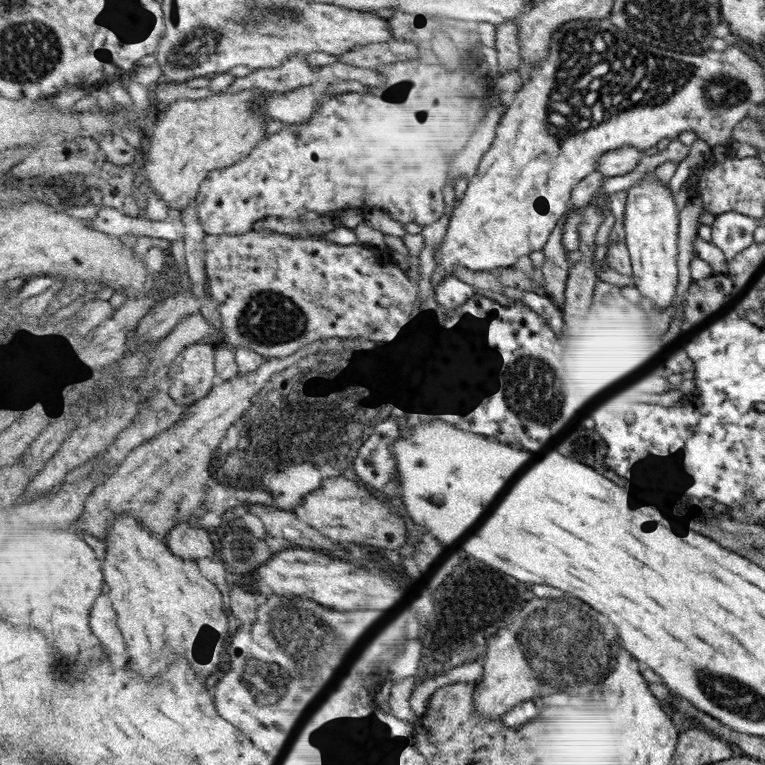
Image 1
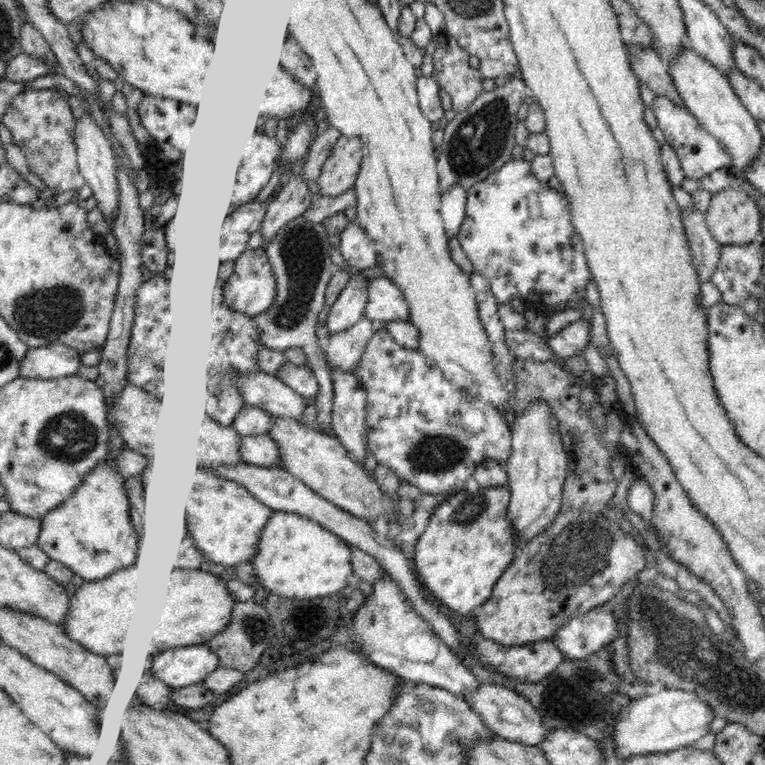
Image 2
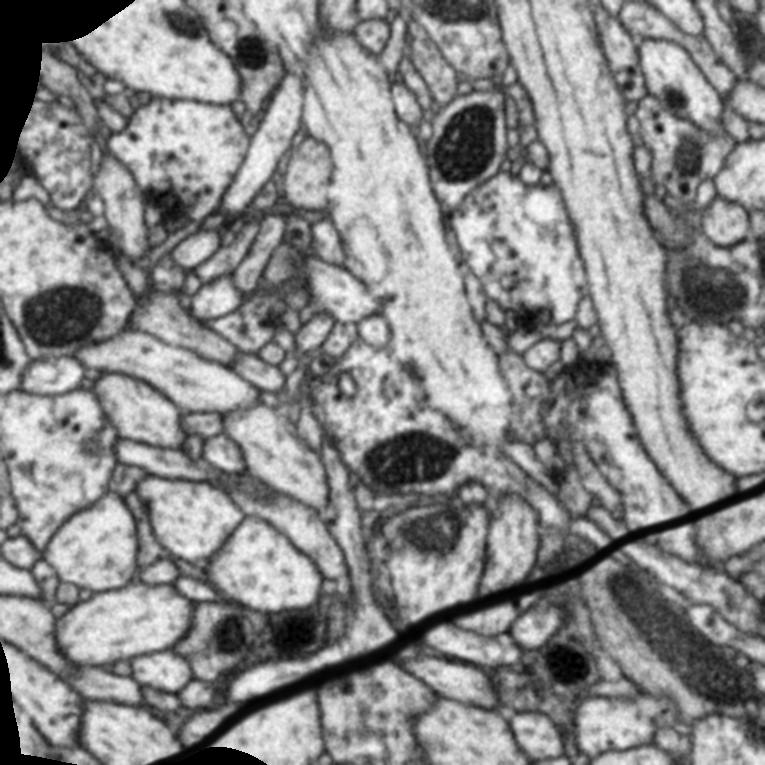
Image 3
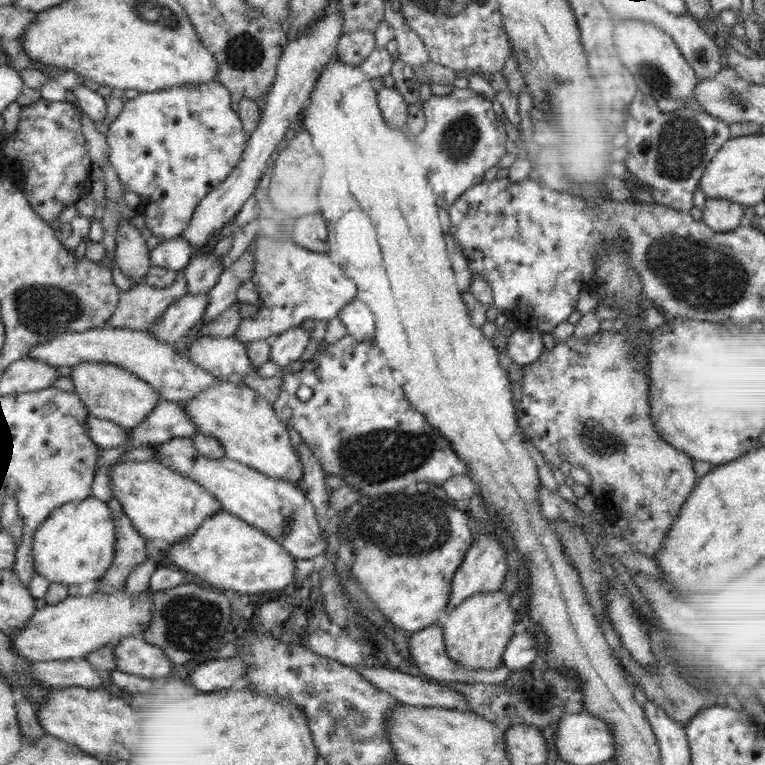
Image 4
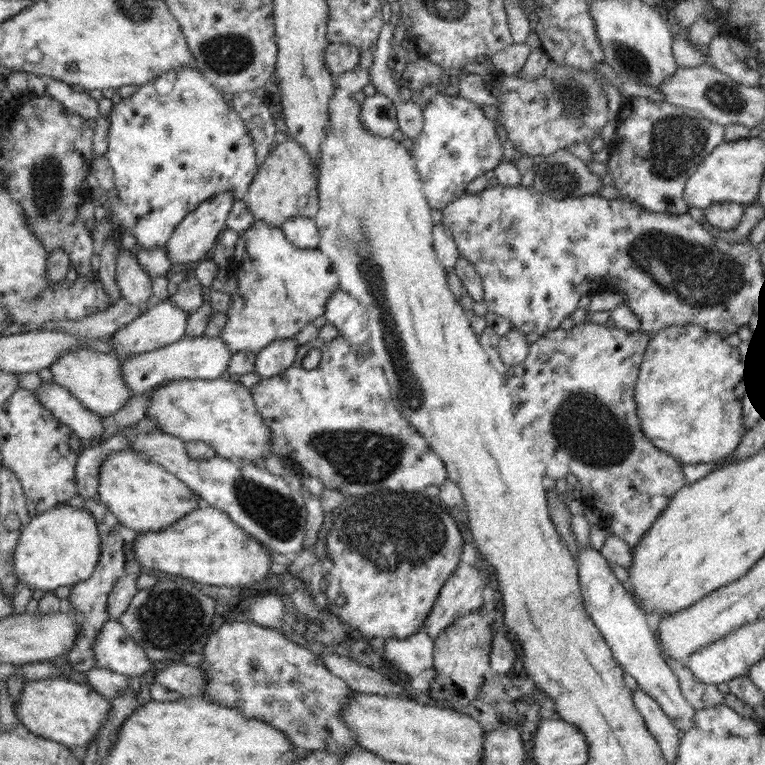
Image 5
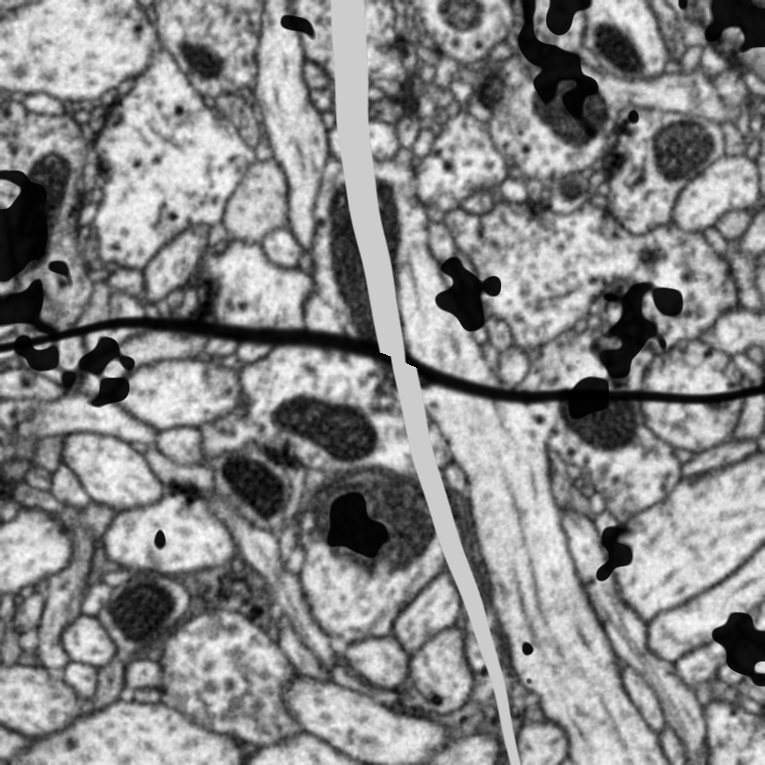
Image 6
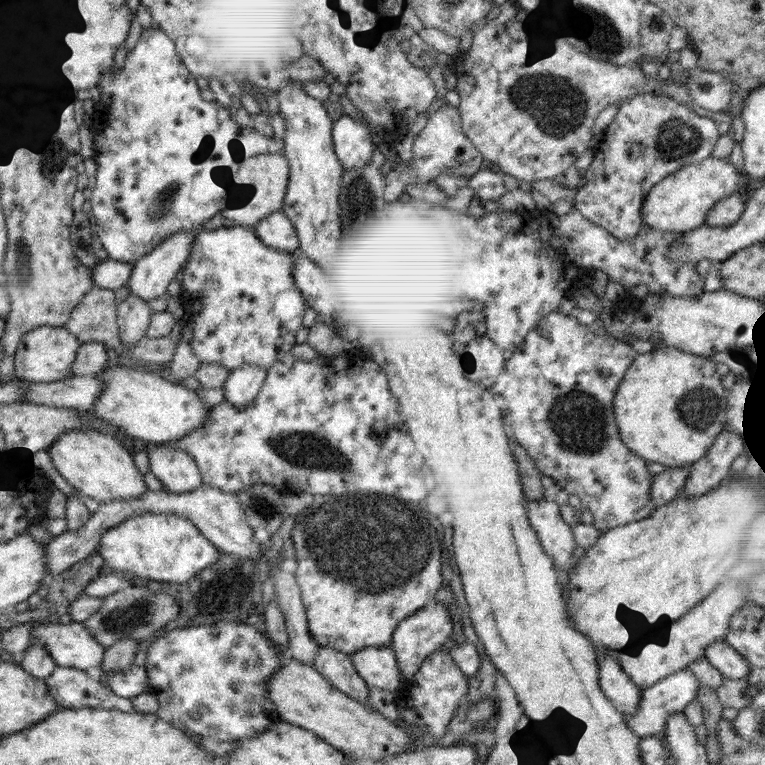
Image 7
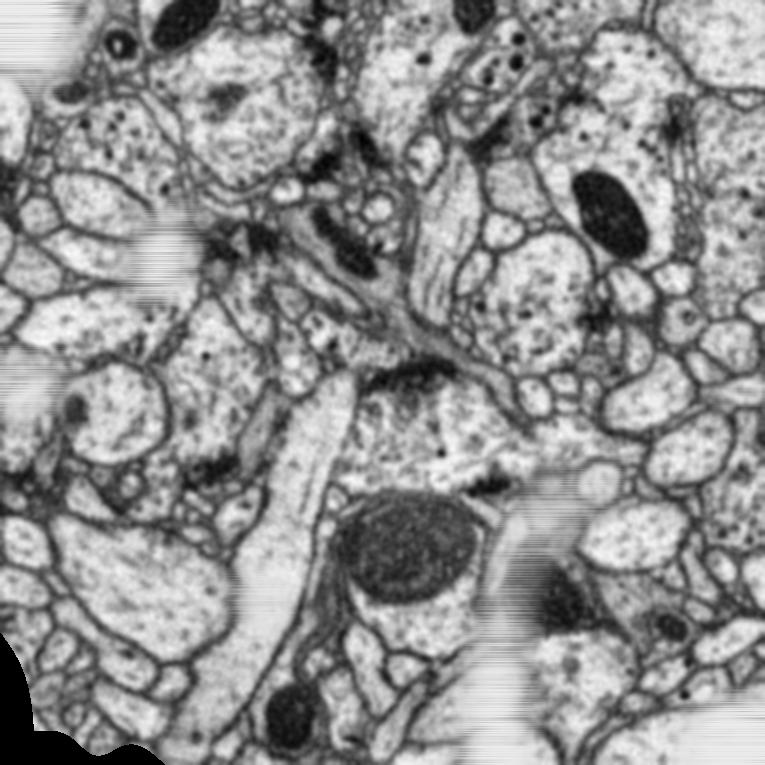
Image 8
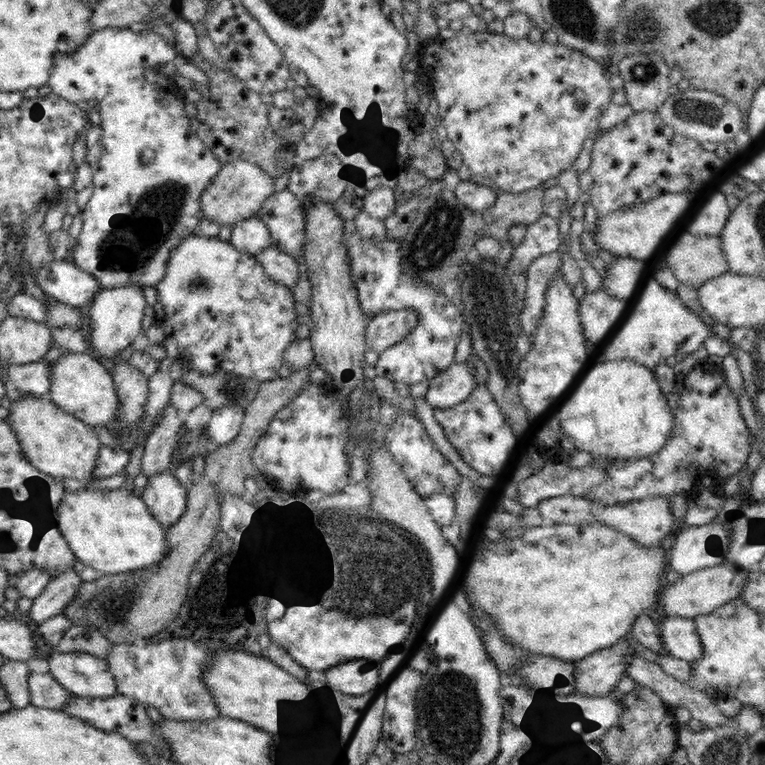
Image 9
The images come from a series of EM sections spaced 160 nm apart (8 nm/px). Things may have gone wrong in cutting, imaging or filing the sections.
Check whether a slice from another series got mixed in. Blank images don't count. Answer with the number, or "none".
1

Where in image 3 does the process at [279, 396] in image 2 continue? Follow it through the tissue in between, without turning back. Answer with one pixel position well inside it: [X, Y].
[194, 385]

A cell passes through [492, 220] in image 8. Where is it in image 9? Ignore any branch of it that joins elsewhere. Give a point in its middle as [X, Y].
[251, 235]

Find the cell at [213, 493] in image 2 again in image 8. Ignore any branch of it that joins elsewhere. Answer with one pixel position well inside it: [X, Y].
[694, 451]

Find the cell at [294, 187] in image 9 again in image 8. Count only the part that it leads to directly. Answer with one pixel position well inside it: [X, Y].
[424, 158]

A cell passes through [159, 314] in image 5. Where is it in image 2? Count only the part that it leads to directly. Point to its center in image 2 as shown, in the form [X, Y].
[251, 290]

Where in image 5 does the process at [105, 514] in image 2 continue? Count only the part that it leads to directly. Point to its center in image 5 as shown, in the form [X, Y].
[61, 547]

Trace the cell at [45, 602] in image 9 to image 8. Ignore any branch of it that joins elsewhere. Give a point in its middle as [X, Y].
[701, 587]

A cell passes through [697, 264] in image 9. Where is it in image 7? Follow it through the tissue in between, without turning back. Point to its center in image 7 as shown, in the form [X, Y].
[753, 273]

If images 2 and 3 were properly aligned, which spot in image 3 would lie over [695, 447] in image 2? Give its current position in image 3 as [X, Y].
[680, 457]

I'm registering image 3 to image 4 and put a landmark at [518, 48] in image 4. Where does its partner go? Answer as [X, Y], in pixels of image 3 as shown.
[520, 51]

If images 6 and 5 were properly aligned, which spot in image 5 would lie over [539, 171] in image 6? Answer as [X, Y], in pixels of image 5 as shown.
[525, 161]

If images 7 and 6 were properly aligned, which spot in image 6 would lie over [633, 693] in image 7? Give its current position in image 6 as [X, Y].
[636, 683]

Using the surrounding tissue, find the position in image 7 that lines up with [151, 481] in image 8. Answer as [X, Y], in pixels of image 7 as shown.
[613, 481]

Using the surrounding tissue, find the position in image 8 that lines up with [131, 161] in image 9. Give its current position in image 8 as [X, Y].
[636, 159]

